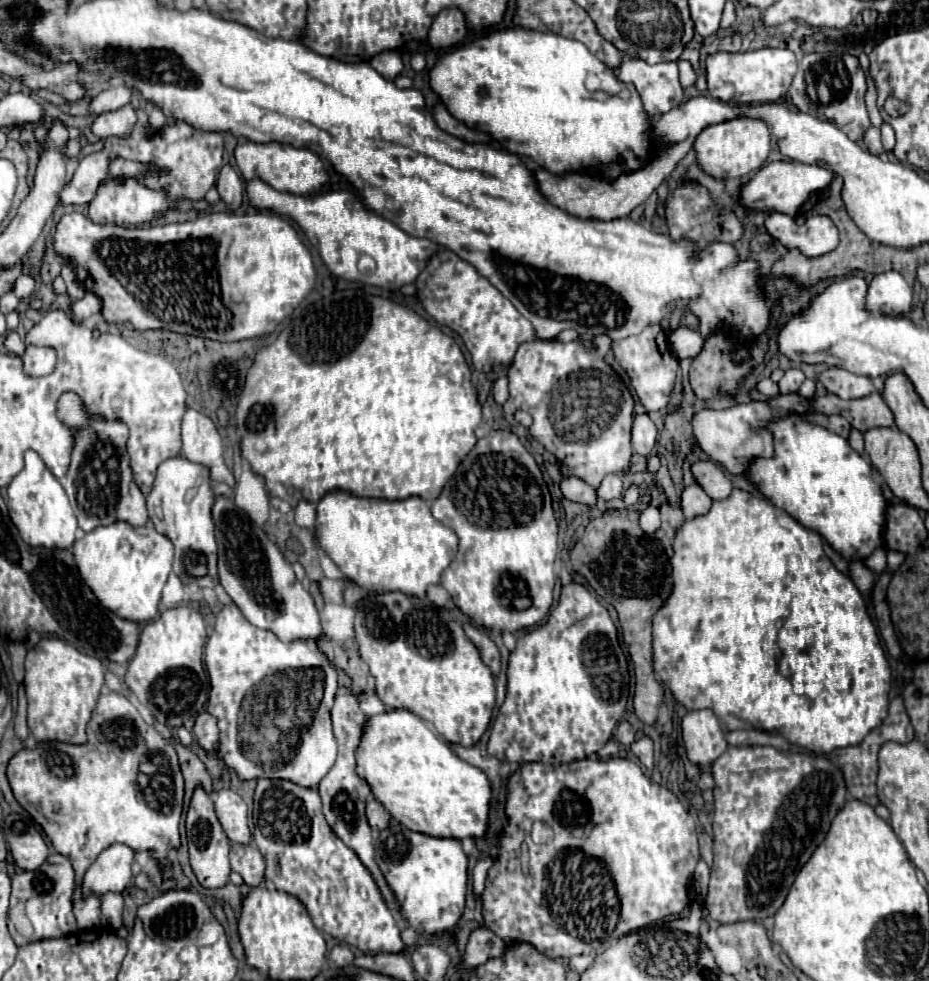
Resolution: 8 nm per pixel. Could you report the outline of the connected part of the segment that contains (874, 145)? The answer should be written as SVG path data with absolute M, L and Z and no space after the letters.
M869 127L863 135L863 143L865 147L873 153L873 155L881 155L883 153L883 145L881 145L881 133L877 127Z

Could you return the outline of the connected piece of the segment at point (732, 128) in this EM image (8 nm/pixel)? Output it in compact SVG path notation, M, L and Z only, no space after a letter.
M731 119L719 125L709 125L695 139L695 157L701 171L715 179L741 179L759 171L769 155L769 127L759 119Z

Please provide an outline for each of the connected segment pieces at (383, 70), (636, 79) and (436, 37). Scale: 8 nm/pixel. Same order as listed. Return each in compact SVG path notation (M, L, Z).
M385 51L385 53L379 53L377 57L373 57L369 61L373 65L373 69L377 69L377 73L381 73L385 79L395 79L401 69L403 69L403 61L401 61L401 55L399 51Z
M625 57L617 79L635 85L637 93L641 95L643 109L651 119L657 119L683 101L683 89L679 85L679 71L675 61L649 65L639 57Z
M443 9L429 31L431 47L453 47L465 39L469 31L467 17L461 9Z

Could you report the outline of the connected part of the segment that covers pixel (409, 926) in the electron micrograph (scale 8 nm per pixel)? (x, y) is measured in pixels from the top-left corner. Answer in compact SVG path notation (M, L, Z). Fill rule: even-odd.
M393 825L379 833L375 859L405 919L401 939L407 947L413 947L421 939L419 933L435 937L437 933L455 931L467 897L467 857L457 839L435 839Z

